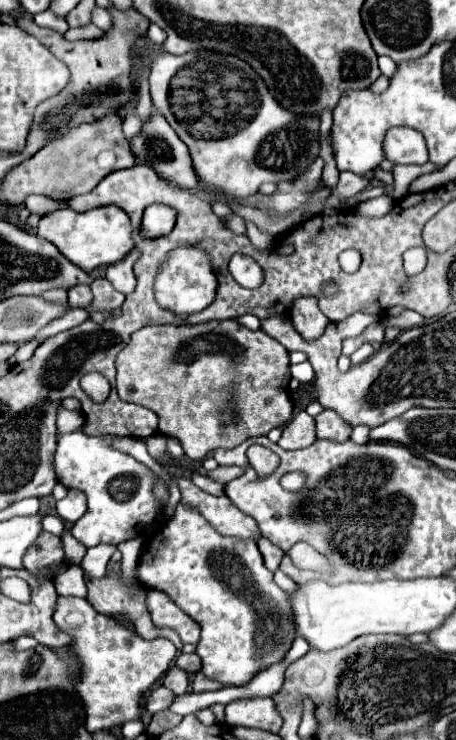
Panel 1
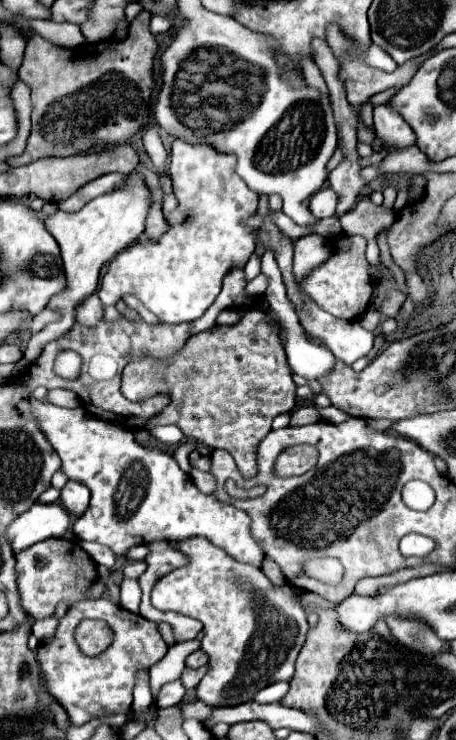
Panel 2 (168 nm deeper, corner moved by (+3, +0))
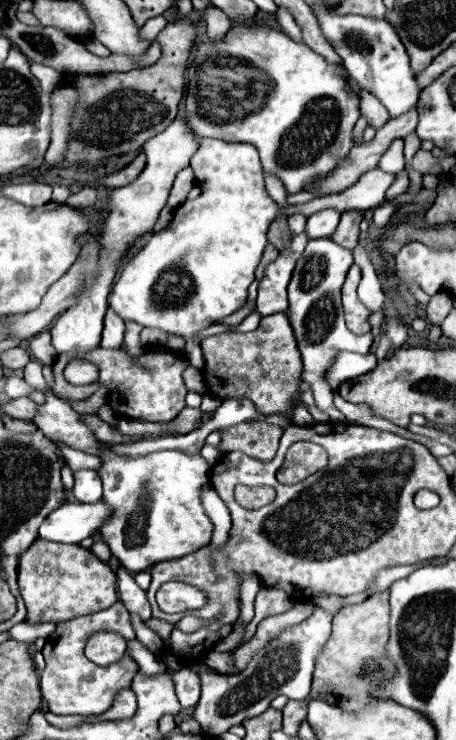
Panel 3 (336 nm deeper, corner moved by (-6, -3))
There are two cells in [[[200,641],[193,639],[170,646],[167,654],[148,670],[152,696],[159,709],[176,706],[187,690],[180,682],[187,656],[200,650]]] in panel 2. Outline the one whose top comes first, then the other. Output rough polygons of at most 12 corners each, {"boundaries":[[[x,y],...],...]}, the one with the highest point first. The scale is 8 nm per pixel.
{"boundaries":[[[193,639],[170,646],[148,670],[152,696],[180,679],[187,656],[200,650]],[[180,679],[159,689],[155,704],[159,709],[176,706],[187,690]]]}

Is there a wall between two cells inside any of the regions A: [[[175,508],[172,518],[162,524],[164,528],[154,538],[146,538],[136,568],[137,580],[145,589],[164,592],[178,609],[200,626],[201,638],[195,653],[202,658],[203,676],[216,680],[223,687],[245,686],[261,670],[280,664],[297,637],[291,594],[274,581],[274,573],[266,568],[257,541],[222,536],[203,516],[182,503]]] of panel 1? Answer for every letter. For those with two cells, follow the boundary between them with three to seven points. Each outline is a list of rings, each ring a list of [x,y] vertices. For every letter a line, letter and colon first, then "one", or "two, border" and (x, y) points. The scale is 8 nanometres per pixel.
A: one

